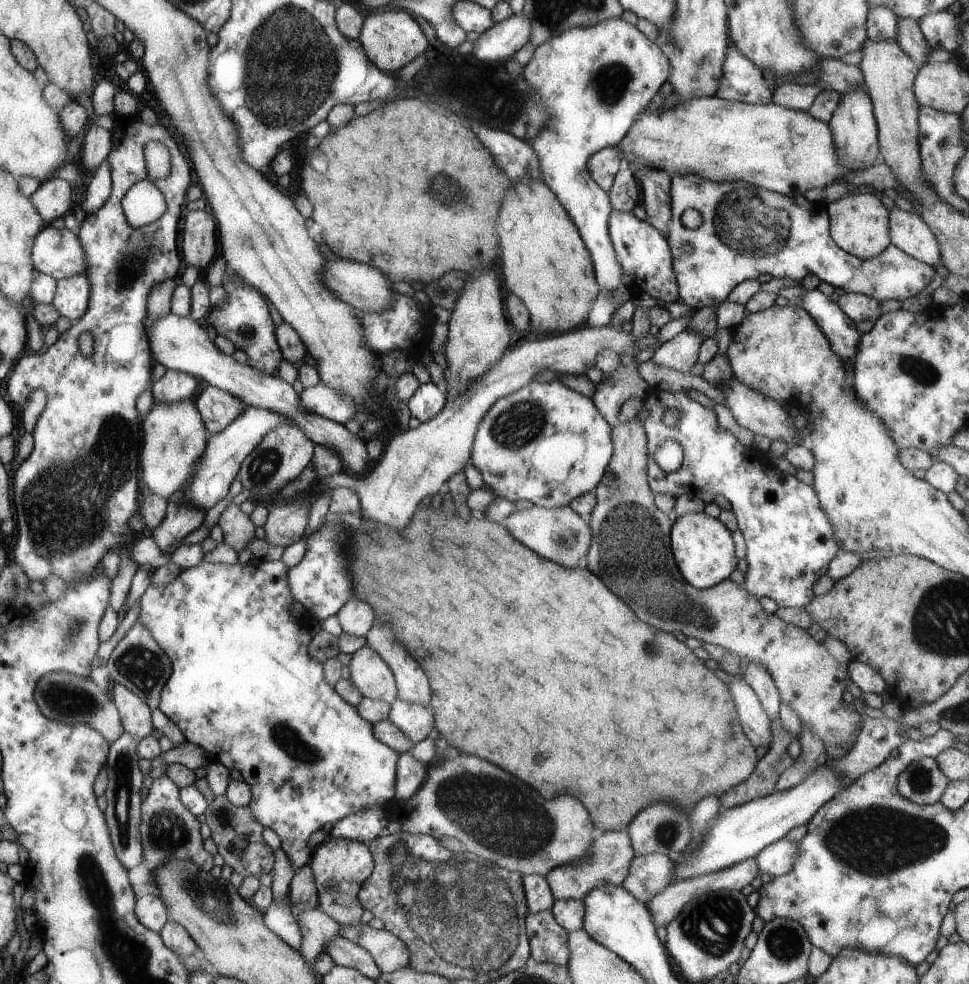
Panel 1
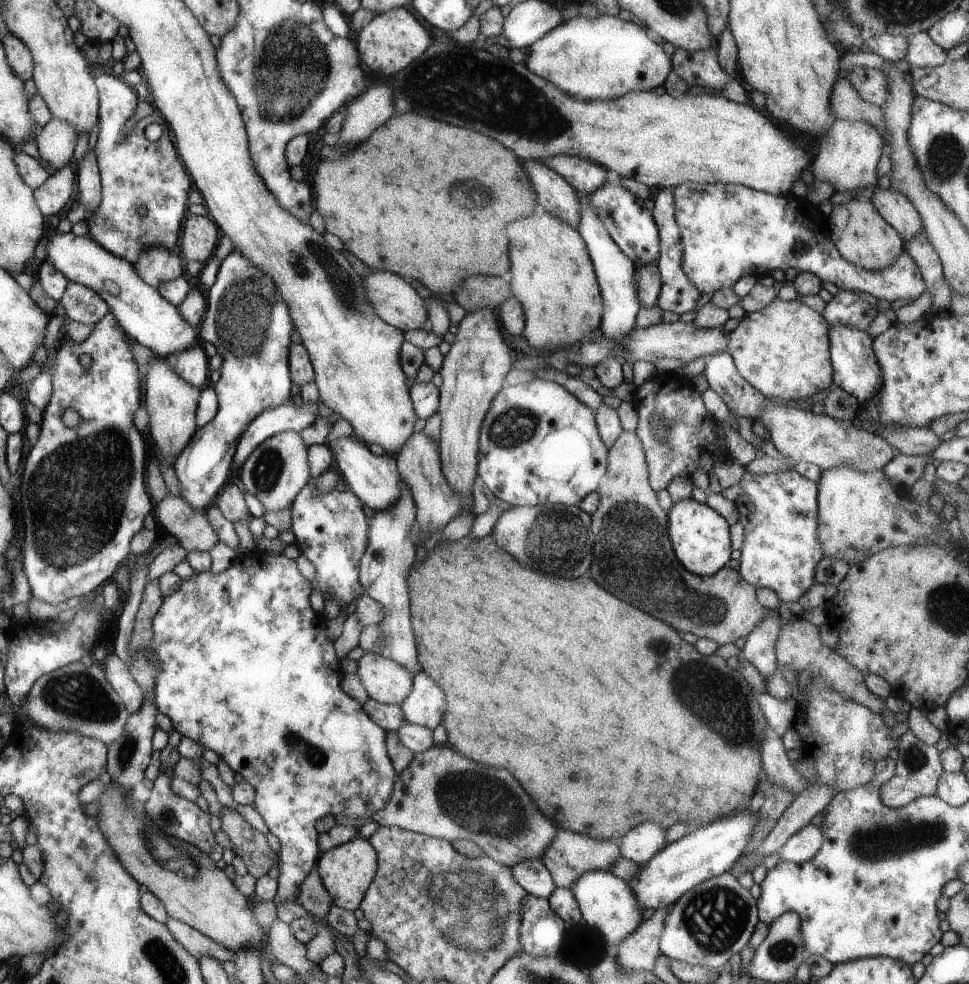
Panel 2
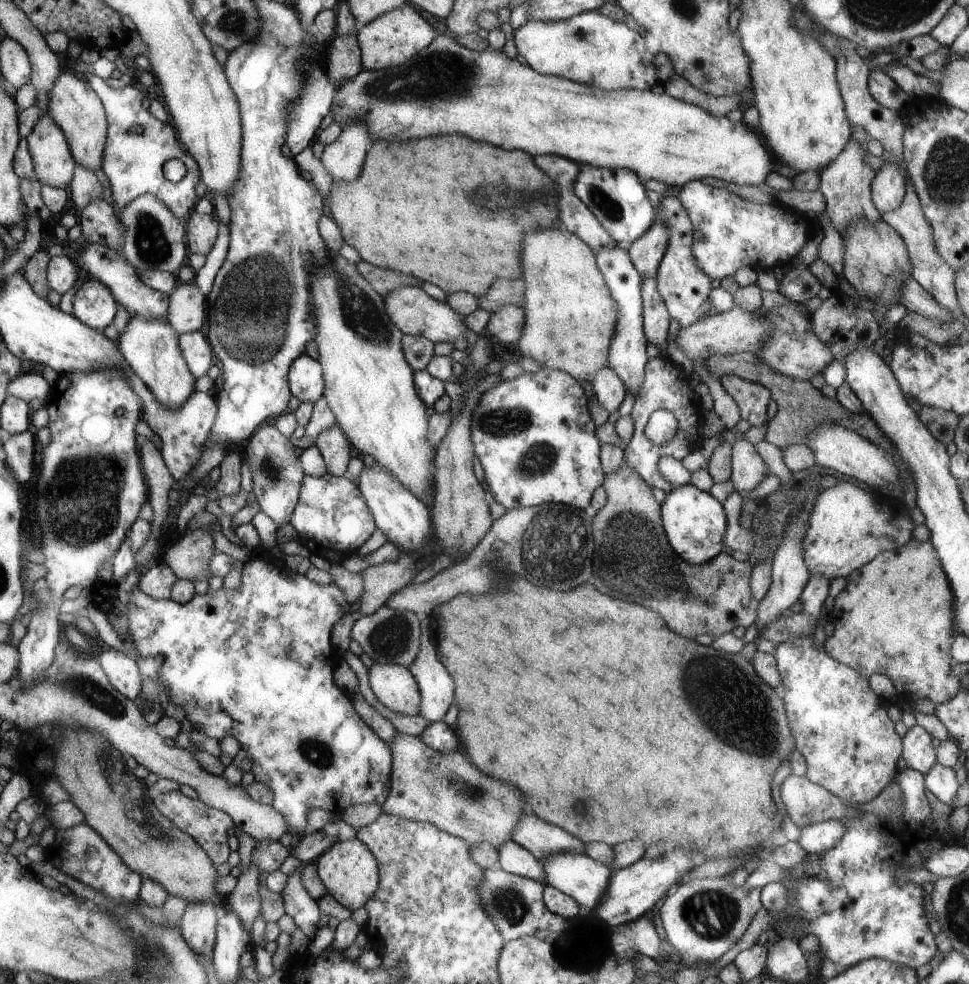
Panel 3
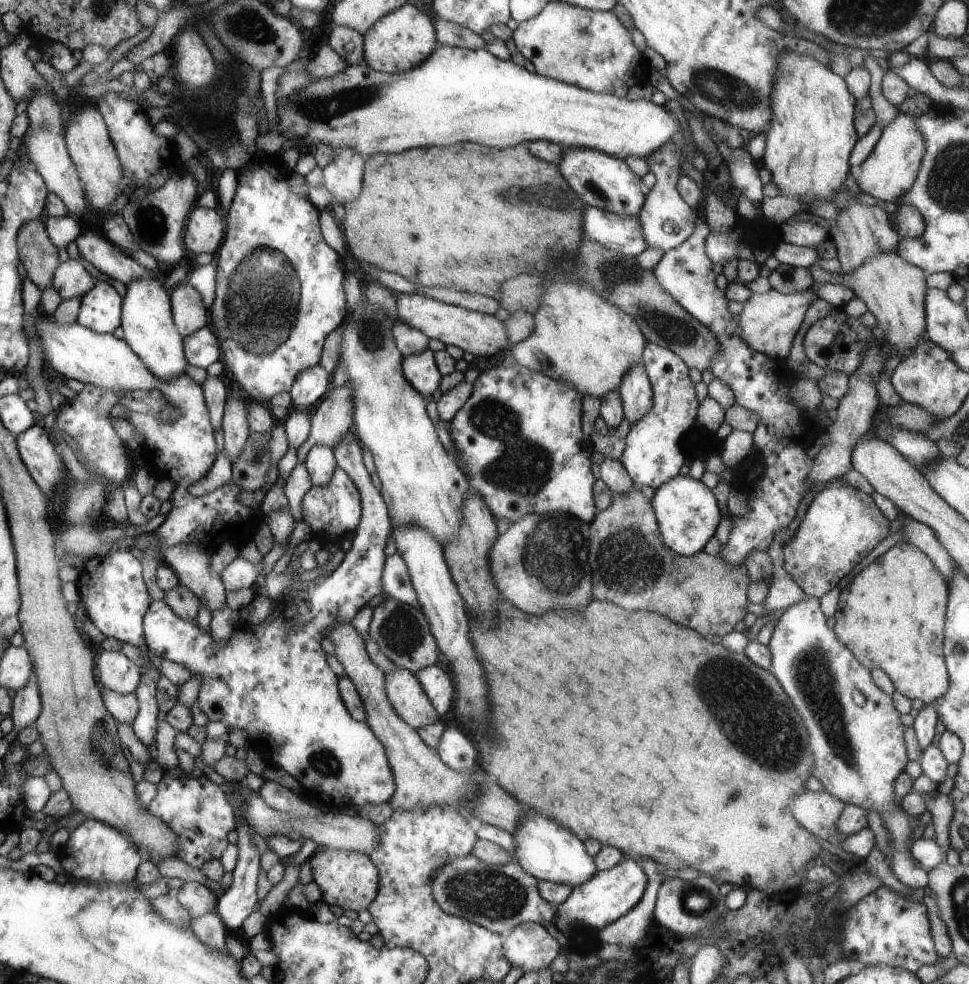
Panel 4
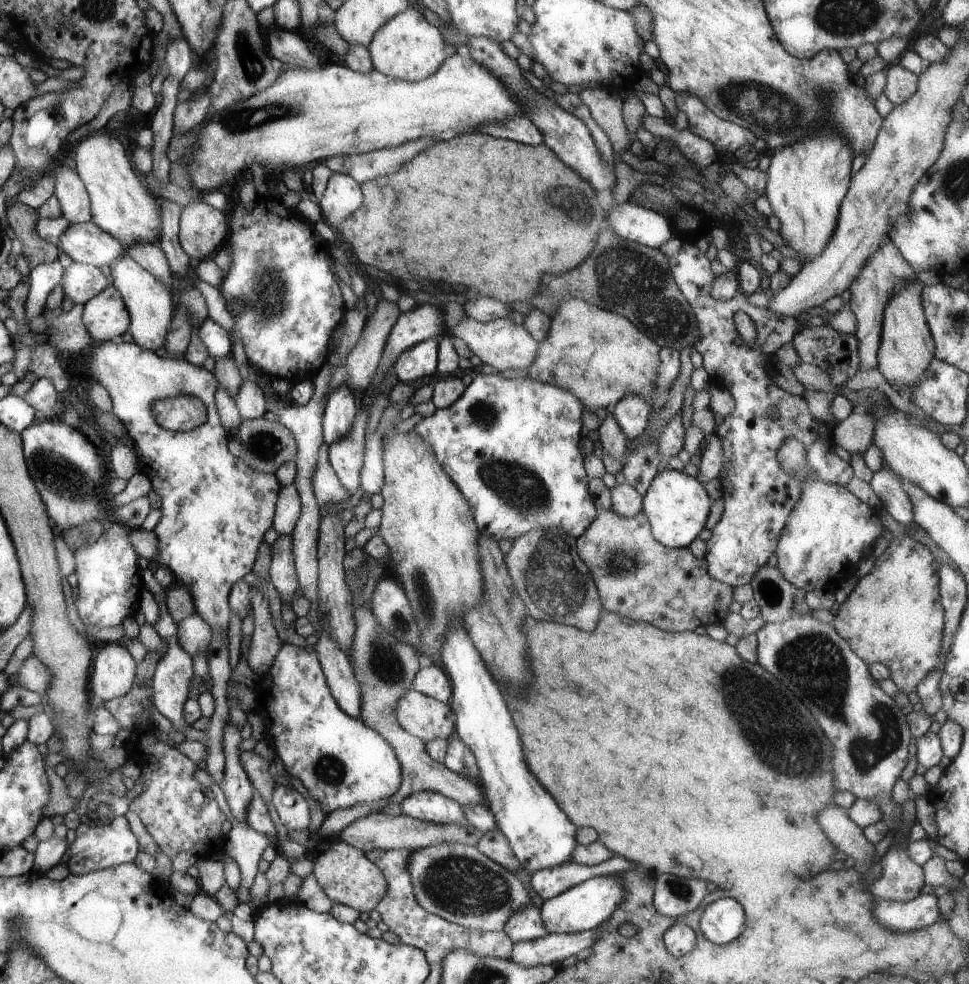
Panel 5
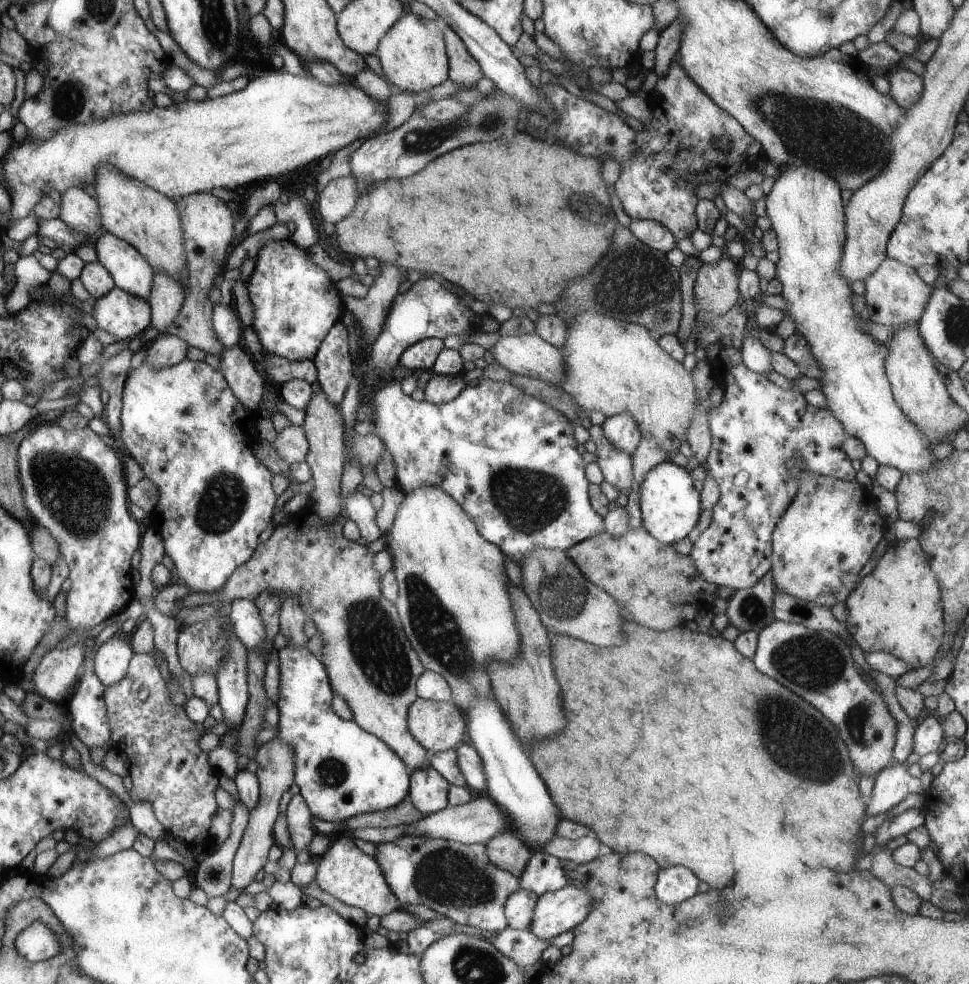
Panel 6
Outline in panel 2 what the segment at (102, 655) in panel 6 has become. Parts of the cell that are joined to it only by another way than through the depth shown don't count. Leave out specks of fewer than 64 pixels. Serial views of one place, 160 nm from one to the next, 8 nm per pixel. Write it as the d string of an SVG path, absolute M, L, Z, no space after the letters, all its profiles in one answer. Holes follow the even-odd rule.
M112 653L98 663L102 665L108 682L126 705L129 714L140 710L145 700L145 693L121 657Z

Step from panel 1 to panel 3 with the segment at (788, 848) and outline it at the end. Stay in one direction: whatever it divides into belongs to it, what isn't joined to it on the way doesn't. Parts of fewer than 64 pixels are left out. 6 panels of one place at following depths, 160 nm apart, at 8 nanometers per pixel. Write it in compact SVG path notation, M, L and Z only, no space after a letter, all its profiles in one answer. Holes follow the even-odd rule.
M830 819L801 829L798 841L809 854L820 854L834 848L844 836L846 825L844 820Z

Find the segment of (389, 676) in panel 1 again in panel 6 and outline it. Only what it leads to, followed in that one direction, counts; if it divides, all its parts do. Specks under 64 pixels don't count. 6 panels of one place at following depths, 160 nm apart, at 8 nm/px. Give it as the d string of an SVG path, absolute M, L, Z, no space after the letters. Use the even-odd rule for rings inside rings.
M419 698L409 708L409 731L427 750L435 754L466 742L466 716L457 705Z

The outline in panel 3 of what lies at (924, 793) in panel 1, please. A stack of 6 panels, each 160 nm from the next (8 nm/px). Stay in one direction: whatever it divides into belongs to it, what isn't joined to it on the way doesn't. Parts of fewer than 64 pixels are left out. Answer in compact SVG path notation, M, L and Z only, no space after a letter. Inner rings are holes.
M914 725L909 728L904 738L901 757L906 760L908 768L920 771L925 775L932 765L937 762L937 749L934 748L934 740L924 727Z

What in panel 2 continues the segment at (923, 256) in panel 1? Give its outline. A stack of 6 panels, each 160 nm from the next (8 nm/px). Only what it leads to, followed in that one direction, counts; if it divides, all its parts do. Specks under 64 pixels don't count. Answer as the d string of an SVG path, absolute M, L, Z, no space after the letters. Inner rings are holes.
M876 186L870 201L878 214L899 232L904 241L924 229L916 207L898 189Z

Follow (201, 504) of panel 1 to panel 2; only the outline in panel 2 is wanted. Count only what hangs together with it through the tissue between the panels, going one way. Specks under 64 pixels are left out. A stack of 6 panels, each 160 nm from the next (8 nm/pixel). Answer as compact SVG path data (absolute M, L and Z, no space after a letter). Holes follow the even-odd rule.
M291 398L290 400L286 401L285 403L282 403L280 406L277 406L275 409L266 409L264 412L261 412L260 415L258 415L254 420L249 424L249 427L245 430L245 434L241 436L241 439L238 441L237 444L237 452L236 455L233 456L233 464L232 464L232 478L235 478L238 471L240 471L241 464L245 462L246 459L250 456L252 451L264 442L264 440L269 439L271 436L277 435L278 433L284 432L284 431L296 431L297 433L300 433L304 428L310 427L312 422L315 422L316 418L316 411L318 408L318 403L320 400L317 401L317 404L306 404L303 402L302 407L298 408L295 406L295 404L292 402Z

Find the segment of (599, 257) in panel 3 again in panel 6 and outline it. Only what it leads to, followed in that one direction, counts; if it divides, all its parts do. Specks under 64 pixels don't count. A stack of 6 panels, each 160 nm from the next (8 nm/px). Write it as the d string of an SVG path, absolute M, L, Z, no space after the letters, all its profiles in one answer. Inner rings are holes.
M614 415L608 417L601 425L606 440L614 448L632 456L638 448L643 436L639 431L638 423L630 415Z

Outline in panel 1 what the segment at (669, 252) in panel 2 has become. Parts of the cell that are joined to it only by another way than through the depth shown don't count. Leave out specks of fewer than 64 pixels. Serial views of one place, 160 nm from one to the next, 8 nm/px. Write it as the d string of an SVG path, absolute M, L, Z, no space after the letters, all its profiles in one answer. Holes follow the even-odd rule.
M642 168L636 172L635 180L639 188L639 203L648 214L652 224L664 237L671 220L671 177L663 168Z

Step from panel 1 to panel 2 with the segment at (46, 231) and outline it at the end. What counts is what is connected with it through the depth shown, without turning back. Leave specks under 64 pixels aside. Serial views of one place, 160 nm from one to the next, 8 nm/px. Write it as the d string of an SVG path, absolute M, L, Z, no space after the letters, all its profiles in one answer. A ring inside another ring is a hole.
M72 231L55 233L47 240L46 259L52 261L69 281L86 285L99 293L108 302L109 311L130 339L137 340L154 354L166 358L174 351L190 348L196 343L201 344L198 328L188 324L179 315L178 309L157 288L150 286L129 260L112 254L88 234L76 236Z

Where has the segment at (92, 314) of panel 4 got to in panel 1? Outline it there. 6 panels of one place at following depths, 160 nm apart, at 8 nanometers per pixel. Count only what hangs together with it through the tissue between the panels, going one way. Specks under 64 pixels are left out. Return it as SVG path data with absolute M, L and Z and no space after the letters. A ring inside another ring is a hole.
M74 274L70 278L56 279L56 291L51 303L58 313L68 318L72 325L85 316L92 303L92 286L89 278Z

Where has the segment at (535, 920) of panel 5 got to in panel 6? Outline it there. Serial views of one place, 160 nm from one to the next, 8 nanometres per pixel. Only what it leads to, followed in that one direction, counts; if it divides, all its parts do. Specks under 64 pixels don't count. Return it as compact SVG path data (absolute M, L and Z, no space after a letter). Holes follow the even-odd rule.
M524 889L513 892L505 902L507 926L516 930L526 930L532 922L538 897Z

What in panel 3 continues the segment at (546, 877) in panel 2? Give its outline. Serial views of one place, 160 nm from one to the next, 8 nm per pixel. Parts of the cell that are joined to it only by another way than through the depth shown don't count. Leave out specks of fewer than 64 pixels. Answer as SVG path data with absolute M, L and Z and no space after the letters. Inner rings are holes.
M510 839L497 849L499 852L500 868L524 878L533 878L542 883L543 886L546 886L545 872L542 865L527 848L520 846Z

